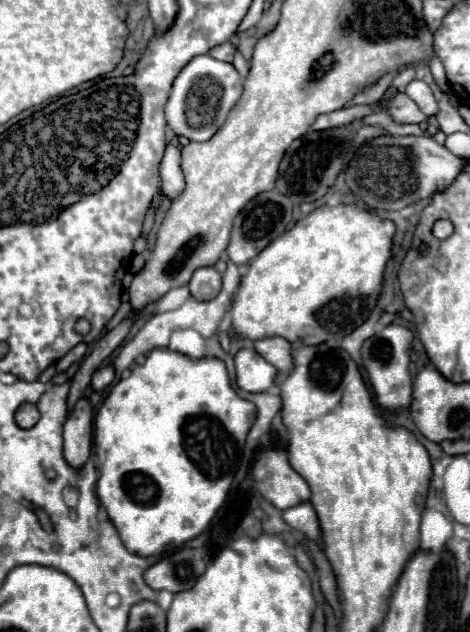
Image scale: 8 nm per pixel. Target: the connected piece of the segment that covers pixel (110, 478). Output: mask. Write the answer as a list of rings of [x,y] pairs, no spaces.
[[[168,348],[152,350],[146,356],[146,362],[142,366],[134,366],[130,376],[122,378],[112,388],[112,394],[108,394],[108,398],[104,400],[102,408],[96,414],[96,440],[94,442],[96,442],[96,456],[100,462],[100,466],[98,466],[100,478],[96,484],[96,494],[98,494],[100,504],[106,508],[110,522],[116,526],[128,552],[138,554],[138,556],[158,556],[158,554],[162,554],[162,546],[168,546],[168,544],[180,546],[206,530],[206,526],[210,524],[210,520],[214,518],[214,514],[226,500],[226,494],[228,494],[234,474],[238,470],[238,460],[244,450],[244,440],[246,440],[248,430],[252,428],[254,420],[256,420],[256,406],[248,400],[242,400],[236,394],[236,390],[230,386],[226,366],[218,358],[202,358],[200,362],[192,362],[190,358],[184,358],[184,354],[176,354]]]

